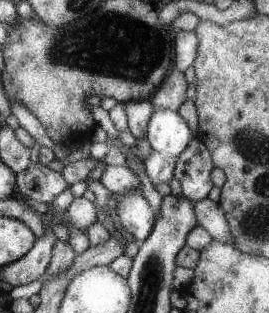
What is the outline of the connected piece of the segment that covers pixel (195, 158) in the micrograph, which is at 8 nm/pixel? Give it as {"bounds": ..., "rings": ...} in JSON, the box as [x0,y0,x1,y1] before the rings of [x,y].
{"bounds":[173,136,213,202],"rings":[[[195,136],[175,159],[173,176],[180,183],[184,198],[194,202],[206,197],[213,186],[210,182],[213,162],[207,146]]]}

